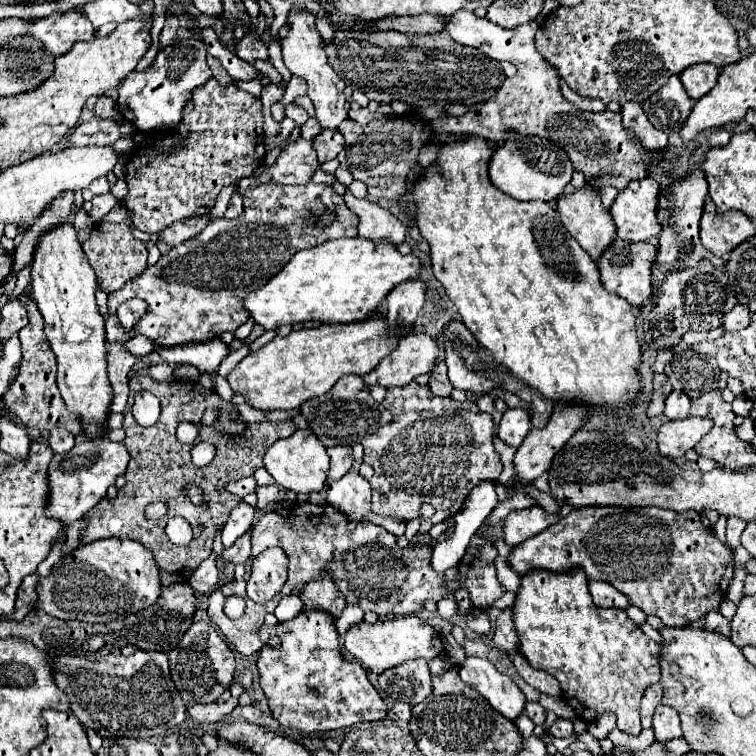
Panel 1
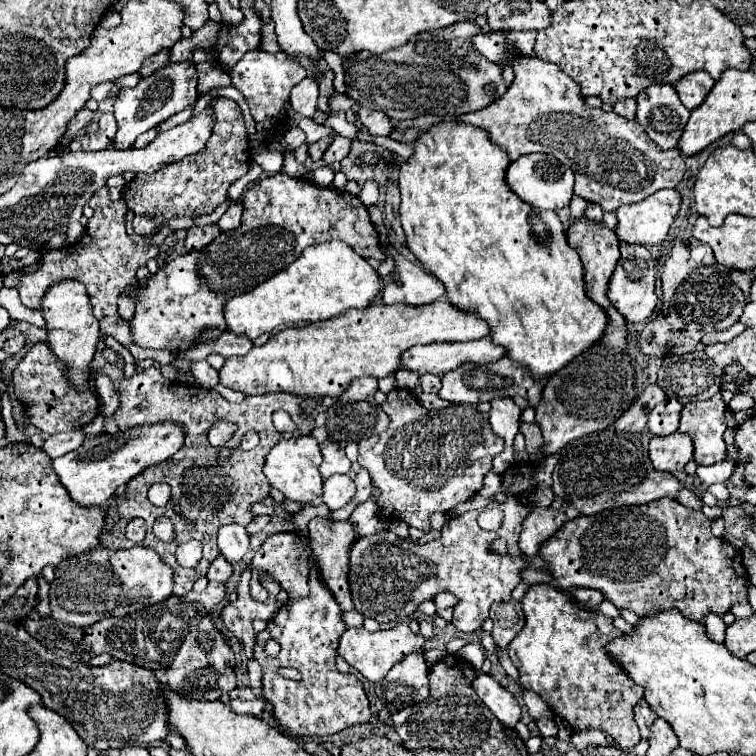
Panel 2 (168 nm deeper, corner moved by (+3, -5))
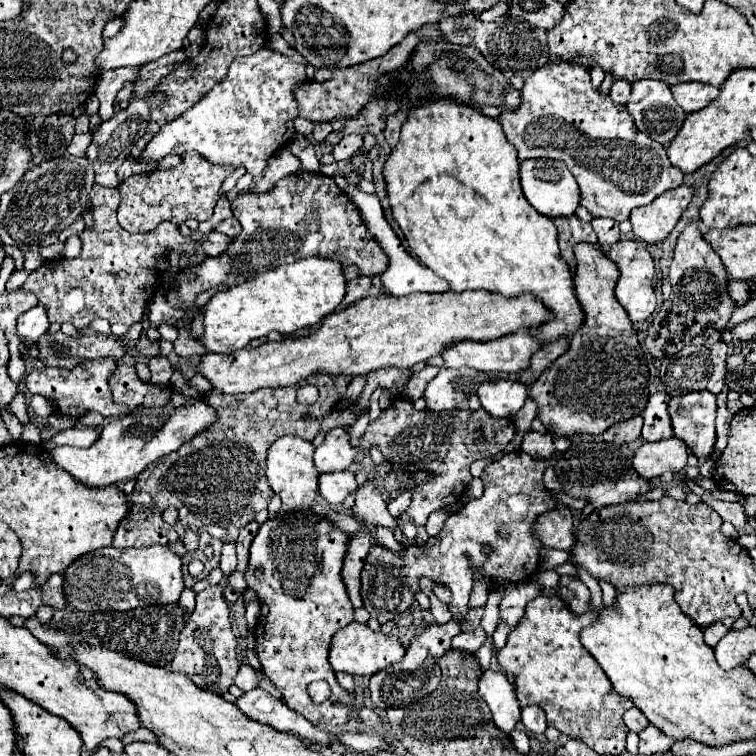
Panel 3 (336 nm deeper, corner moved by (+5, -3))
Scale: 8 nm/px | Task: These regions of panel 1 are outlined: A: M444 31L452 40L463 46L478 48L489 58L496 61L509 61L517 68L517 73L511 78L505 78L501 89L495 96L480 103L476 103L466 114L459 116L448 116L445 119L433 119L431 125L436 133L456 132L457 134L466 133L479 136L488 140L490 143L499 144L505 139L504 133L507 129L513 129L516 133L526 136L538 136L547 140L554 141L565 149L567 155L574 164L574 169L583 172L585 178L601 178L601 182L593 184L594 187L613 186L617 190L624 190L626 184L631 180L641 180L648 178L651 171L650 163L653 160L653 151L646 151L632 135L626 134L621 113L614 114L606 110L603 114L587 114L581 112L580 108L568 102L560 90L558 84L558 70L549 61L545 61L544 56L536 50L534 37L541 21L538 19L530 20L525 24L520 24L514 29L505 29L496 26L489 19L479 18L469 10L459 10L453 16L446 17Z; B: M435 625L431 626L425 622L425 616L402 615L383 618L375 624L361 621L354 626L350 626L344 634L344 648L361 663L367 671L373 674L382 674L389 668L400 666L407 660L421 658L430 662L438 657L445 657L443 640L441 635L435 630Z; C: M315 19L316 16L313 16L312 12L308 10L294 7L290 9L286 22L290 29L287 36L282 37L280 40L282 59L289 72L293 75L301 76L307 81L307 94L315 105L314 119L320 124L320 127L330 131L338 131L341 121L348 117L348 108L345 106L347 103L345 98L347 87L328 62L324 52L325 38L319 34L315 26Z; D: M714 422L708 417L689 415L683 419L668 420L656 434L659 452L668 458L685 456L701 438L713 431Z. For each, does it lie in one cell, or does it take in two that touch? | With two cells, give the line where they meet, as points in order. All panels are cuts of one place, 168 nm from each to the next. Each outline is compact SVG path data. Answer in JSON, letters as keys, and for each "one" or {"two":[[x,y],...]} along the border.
{"A":"one","B":"one","C":"one","D":"one"}

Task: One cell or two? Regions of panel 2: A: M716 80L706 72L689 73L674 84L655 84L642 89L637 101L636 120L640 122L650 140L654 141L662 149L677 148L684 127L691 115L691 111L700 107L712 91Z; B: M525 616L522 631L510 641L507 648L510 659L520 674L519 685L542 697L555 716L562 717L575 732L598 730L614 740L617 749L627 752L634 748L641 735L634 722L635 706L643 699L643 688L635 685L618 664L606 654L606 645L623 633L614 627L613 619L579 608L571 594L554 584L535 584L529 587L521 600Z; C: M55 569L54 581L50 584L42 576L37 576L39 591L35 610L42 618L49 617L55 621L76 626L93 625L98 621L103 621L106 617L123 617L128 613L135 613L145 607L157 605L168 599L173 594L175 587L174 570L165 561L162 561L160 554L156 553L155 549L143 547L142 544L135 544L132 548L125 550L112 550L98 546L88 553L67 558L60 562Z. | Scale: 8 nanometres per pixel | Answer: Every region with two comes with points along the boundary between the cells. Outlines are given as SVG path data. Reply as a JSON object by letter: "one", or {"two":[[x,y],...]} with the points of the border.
{"A":{"two":[[673,84],[672,86],[680,102],[690,112]]},"B":"one","C":{"two":[[49,584],[48,600],[49,616]]}}

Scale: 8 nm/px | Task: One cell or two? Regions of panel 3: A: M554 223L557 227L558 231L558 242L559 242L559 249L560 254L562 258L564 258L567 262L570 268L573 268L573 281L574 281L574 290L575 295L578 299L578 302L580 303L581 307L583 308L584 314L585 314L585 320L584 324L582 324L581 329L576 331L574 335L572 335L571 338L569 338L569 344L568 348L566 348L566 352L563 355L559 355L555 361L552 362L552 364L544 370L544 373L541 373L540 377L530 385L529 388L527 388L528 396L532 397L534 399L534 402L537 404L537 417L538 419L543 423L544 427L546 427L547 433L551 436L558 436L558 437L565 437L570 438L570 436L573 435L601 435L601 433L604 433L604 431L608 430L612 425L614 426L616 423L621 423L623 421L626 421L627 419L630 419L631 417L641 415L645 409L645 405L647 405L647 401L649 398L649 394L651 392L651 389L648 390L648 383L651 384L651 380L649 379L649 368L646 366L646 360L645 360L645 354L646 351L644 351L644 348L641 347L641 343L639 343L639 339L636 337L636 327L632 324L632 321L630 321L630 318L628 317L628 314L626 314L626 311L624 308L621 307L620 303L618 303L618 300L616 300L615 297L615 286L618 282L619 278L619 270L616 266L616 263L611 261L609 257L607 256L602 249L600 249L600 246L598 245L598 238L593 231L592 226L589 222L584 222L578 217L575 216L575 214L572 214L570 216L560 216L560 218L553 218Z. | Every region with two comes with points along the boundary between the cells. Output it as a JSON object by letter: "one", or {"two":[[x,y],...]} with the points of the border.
{"A":{"two":[[597,244],[579,241],[573,247],[574,268]]}}

